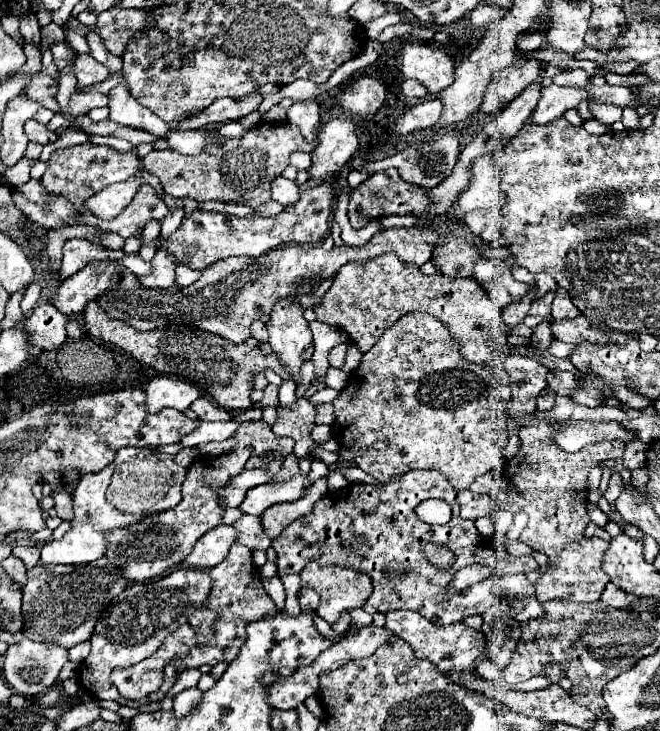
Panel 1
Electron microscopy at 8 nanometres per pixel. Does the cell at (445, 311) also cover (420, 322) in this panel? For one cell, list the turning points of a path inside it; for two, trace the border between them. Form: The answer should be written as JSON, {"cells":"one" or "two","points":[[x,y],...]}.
{"cells":"two","points":[[383,335],[384,331],[392,327],[400,317],[406,316],[411,312],[424,312],[439,319],[448,328],[451,336],[459,343],[460,348]]}

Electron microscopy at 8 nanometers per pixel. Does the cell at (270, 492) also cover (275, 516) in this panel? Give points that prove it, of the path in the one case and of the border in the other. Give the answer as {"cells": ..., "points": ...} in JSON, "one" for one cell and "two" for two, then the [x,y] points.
{"cells":"two","points":[[260,516],[266,512],[266,509],[278,503],[297,501],[300,497],[303,497],[303,494],[307,493],[307,490],[313,484]]}

